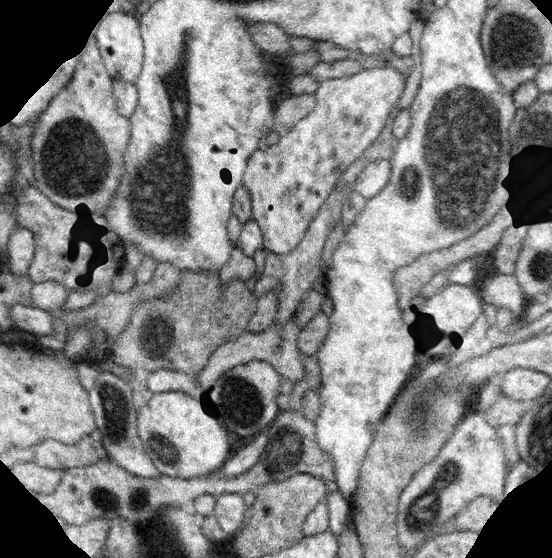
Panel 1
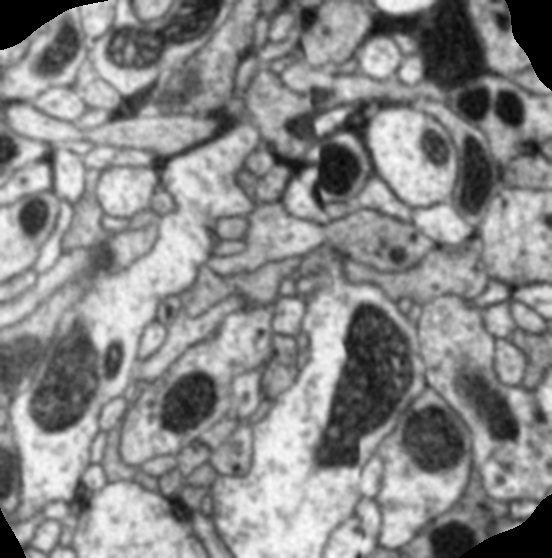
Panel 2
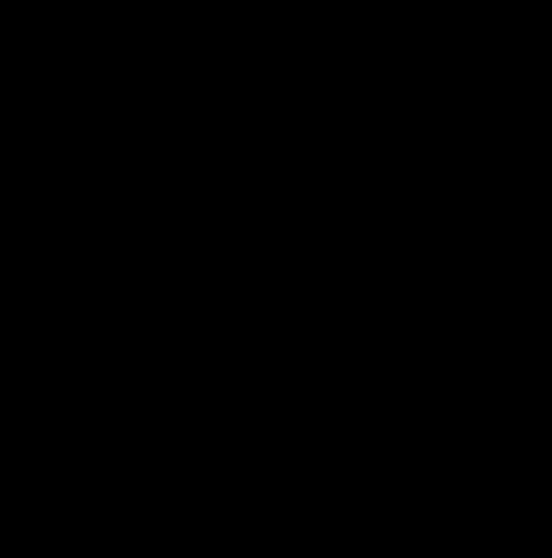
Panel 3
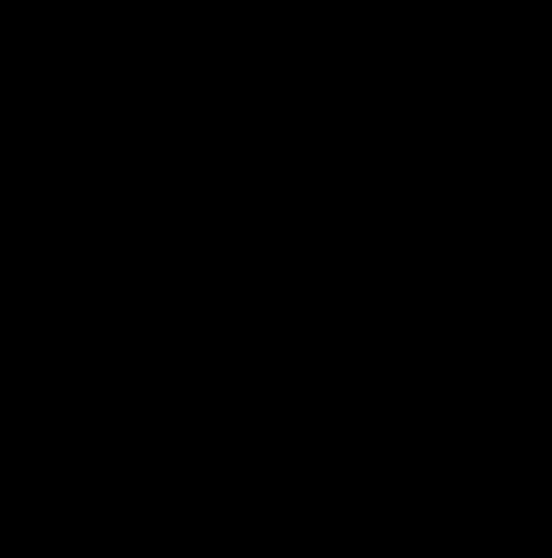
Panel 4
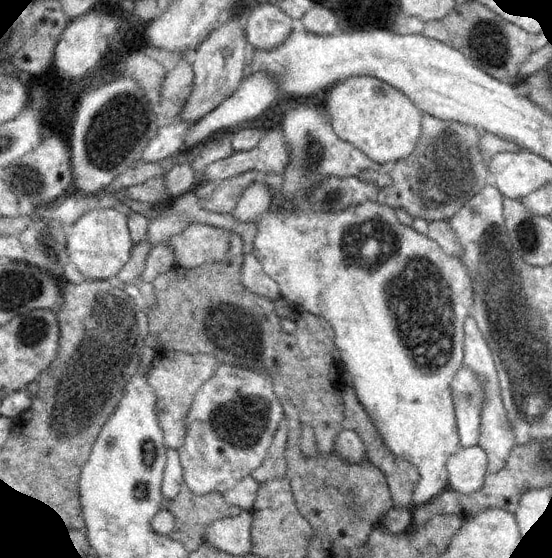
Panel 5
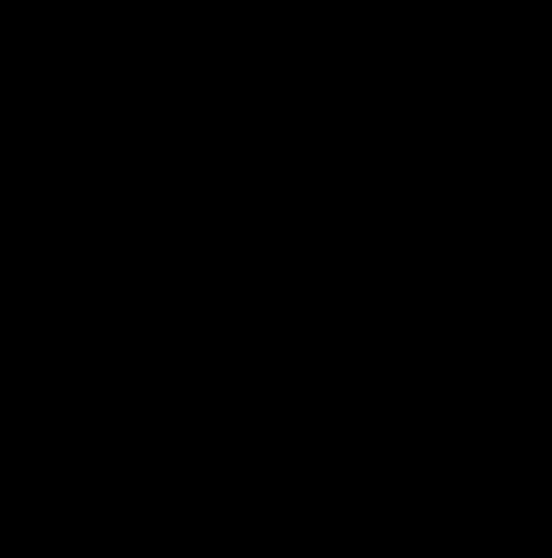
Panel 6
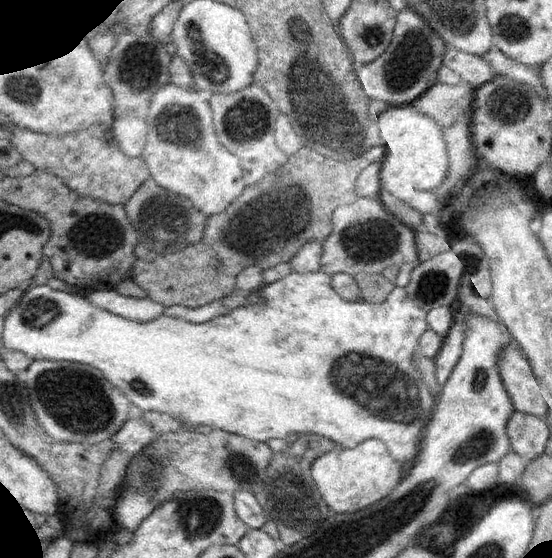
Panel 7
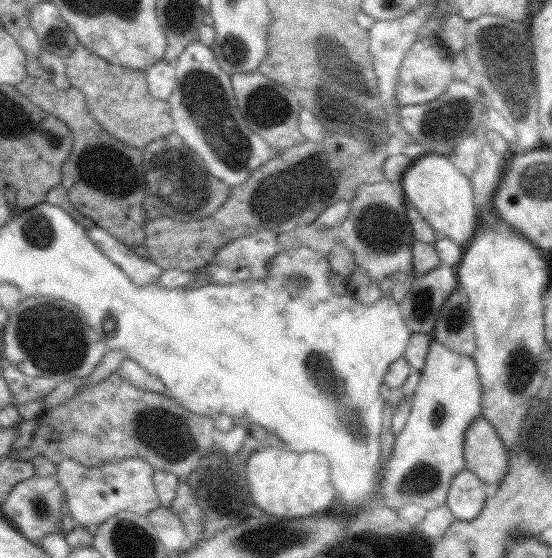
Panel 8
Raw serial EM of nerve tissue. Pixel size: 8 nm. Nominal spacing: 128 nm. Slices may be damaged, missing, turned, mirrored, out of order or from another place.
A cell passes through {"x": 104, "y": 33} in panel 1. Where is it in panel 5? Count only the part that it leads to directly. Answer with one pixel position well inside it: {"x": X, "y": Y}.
{"x": 465, "y": 469}

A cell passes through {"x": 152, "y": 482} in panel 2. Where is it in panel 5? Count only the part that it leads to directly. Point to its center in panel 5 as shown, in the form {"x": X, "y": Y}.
{"x": 193, "y": 513}

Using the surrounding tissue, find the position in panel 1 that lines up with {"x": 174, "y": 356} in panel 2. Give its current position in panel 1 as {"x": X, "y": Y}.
{"x": 344, "y": 179}

